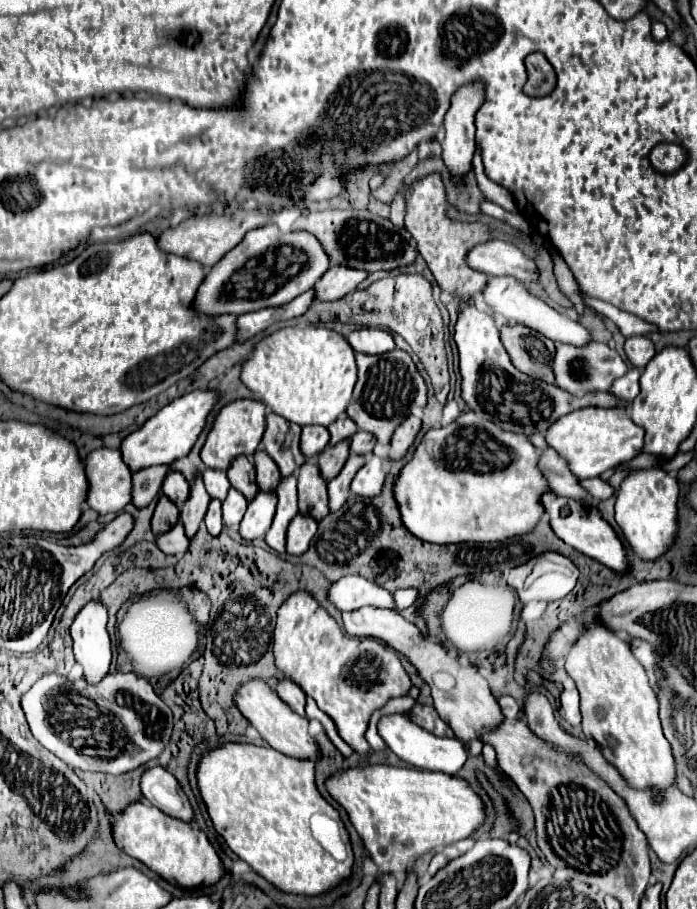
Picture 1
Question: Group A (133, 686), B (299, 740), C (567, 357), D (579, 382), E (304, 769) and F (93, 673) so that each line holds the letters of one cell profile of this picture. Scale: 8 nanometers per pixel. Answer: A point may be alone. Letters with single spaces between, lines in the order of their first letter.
A
B
C D
E
F

